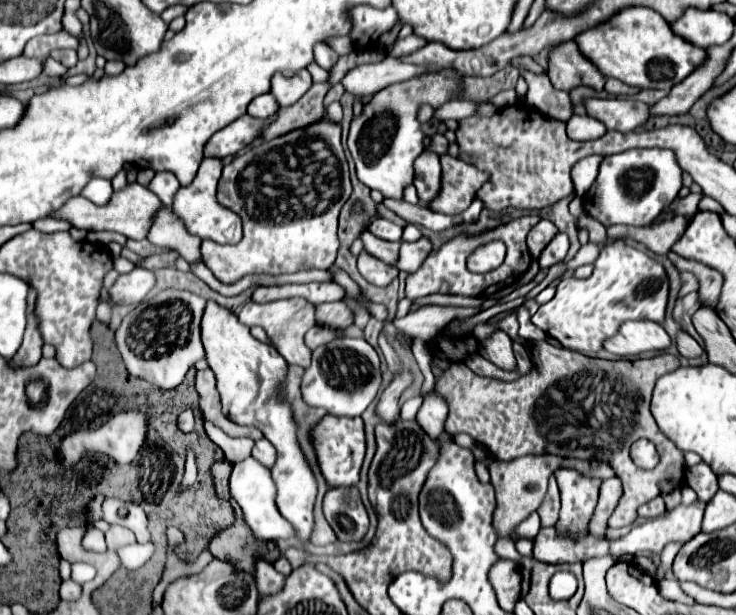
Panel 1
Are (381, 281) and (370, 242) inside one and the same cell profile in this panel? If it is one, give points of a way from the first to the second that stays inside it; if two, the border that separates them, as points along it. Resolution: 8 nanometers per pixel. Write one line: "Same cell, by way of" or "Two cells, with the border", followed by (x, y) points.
Two cells, with the border (364, 250), (370, 253), (370, 255), (377, 257), (379, 260), (384, 261), (384, 263), (394, 265)

